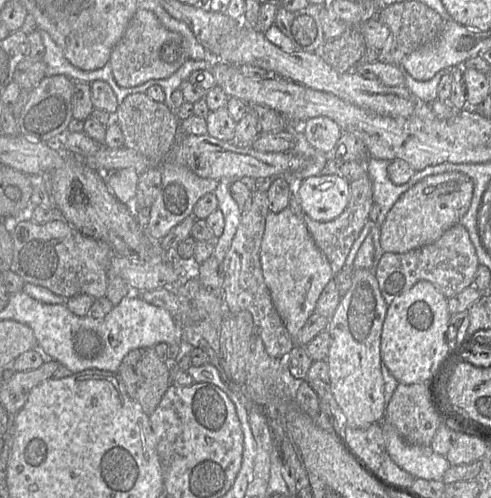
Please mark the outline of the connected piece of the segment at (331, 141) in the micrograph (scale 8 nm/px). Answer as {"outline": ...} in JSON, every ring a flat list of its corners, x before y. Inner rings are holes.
{"outline":[[323,116,308,119,300,125,300,130,308,143,323,153,332,153,342,131,336,122]]}

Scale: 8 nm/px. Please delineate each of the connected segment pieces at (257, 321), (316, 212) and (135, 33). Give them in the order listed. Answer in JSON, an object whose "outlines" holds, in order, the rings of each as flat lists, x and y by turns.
{"outlines":[[[256,179,252,184,251,206,248,210,243,210,240,224,222,262,224,271,222,293,226,313,237,314,241,311,248,311,252,315,254,326,267,354,272,358,281,359,286,358,293,349,294,341,273,306,260,263,260,247,265,231,266,217,270,212,267,191,271,181,272,179]],[[340,174,312,176,293,189,303,211,318,222,339,217,348,205,349,194,350,183]],[[137,9,122,38,113,48,109,63,117,84,130,88,149,80,168,78,188,59,186,43,180,34,165,28,152,11]]]}

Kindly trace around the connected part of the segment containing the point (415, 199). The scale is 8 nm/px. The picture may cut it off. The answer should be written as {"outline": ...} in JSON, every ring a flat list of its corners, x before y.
{"outline":[[448,172,428,176,413,185,400,196,381,225,380,244,384,253,403,254,435,242,452,226,460,224,462,217,471,205,473,191,473,181,461,172]]}

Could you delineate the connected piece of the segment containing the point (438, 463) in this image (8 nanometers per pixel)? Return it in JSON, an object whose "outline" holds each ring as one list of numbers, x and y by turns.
{"outline":[[382,423,386,451,391,460,415,479,441,481,450,464,445,456,434,453,430,447,406,443,388,423]]}

